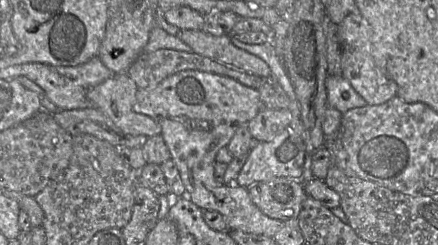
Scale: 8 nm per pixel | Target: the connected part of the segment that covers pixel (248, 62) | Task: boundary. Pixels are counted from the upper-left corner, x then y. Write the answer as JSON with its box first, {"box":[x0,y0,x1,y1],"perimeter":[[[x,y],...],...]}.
{"box":[178,30,271,78],"perimeter":[[[180,30],[178,38],[189,45],[193,53],[233,65],[260,78],[271,78],[271,70],[267,63],[235,46],[230,35],[214,36],[203,30]]]}

